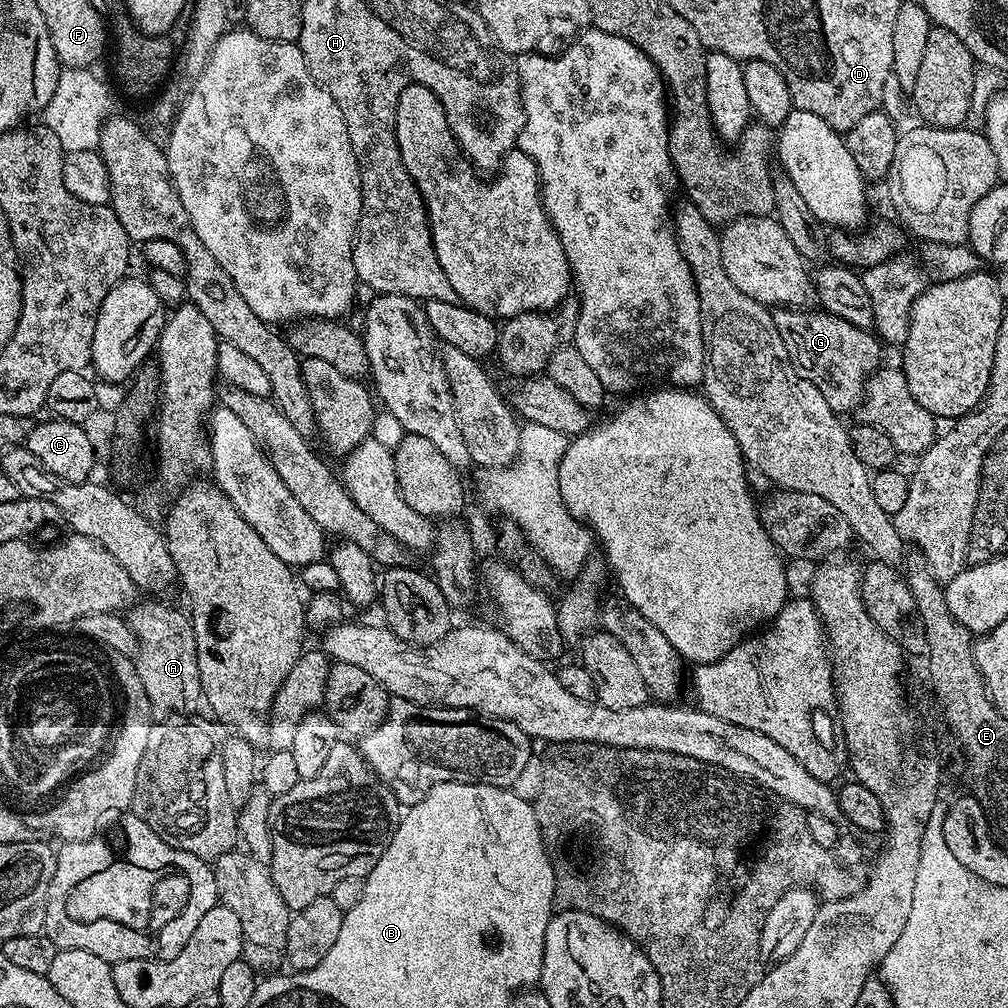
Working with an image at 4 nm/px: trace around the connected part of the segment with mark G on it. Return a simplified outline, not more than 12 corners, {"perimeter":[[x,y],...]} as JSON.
{"perimeter":[[777,307],[797,374],[837,414],[859,409],[881,367],[869,329]]}

